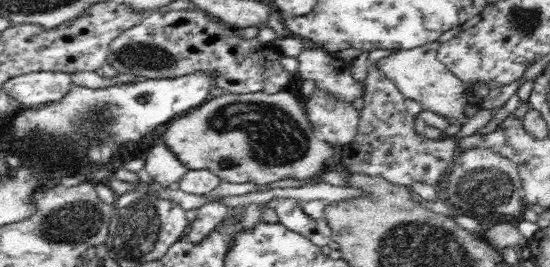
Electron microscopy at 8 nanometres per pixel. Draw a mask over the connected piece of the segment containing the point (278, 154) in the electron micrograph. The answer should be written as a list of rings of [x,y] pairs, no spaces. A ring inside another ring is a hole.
[[[288,90],[277,94],[264,91],[250,94],[220,94],[211,96],[204,104],[184,116],[176,117],[166,128],[161,140],[189,170],[208,170],[224,182],[253,182],[257,185],[278,182],[284,178],[303,180],[320,173],[326,162],[336,154],[337,147],[315,134],[305,115],[305,103]]]

